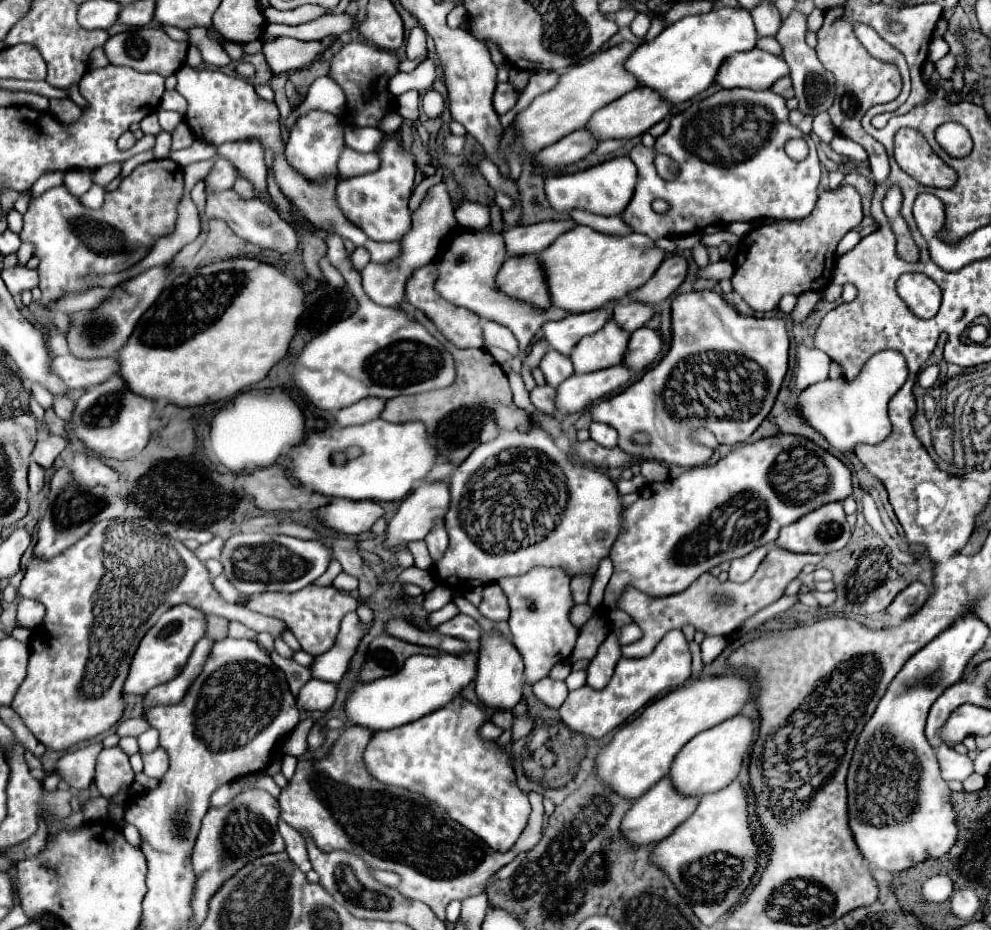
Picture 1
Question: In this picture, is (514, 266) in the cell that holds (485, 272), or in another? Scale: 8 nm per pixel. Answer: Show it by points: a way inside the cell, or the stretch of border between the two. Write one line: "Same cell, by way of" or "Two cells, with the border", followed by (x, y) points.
Two cells, with the border (508, 256), (499, 274), (496, 276), (496, 284), (499, 286), (499, 289), (509, 295), (509, 297), (520, 299), (540, 308), (549, 308), (552, 304)

